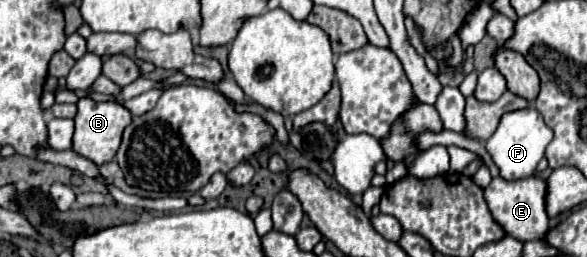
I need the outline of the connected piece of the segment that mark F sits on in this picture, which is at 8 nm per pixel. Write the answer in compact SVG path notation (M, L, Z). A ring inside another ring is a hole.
M528 106L522 110L506 112L500 118L496 132L486 142L486 150L492 156L504 180L520 180L520 178L528 178L536 174L536 166L544 158L544 150L550 142L552 142L552 130L546 126L538 110L534 106Z

